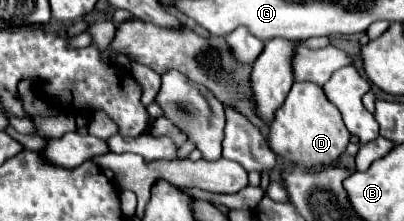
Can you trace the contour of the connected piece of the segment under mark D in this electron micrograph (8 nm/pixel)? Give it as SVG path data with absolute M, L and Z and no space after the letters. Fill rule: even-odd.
M295 82L285 104L275 112L267 142L277 156L293 164L301 164L307 170L317 170L335 164L345 152L349 138L351 132L345 128L341 114L333 108L333 104L329 104L329 100L325 100L321 88L309 82Z

